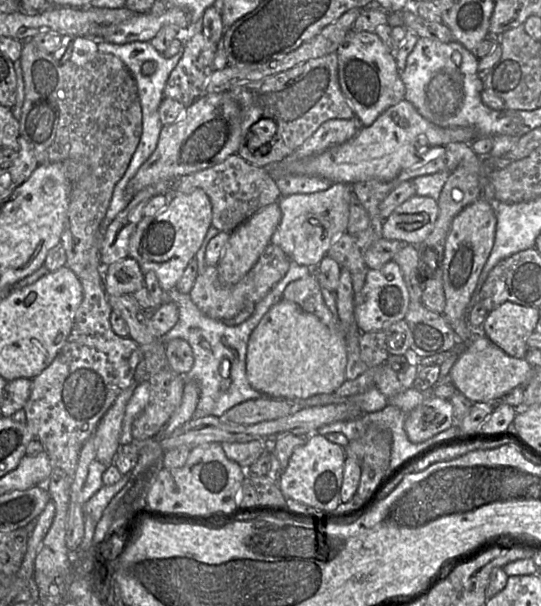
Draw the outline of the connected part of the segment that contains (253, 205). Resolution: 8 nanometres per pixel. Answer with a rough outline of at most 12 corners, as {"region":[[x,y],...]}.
{"region":[[232,154],[180,177],[203,189],[212,225],[230,233],[282,196],[265,168]]}

